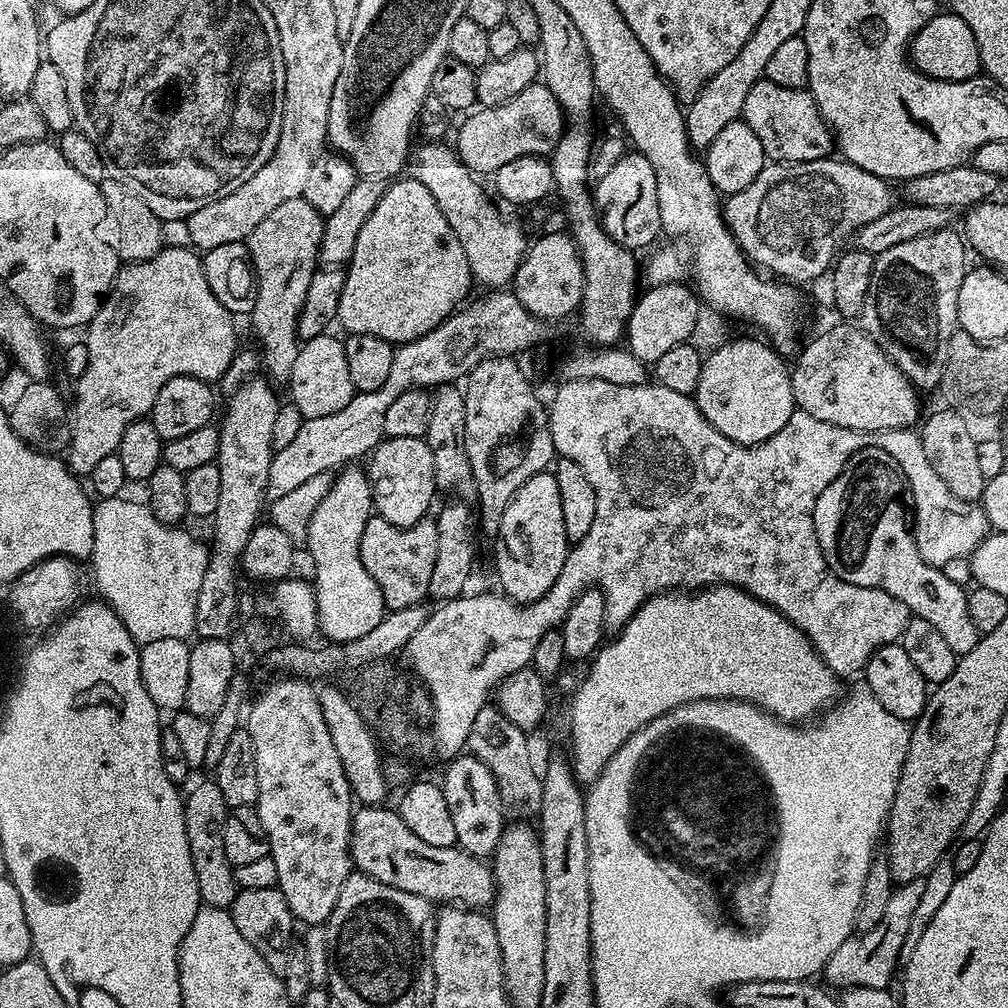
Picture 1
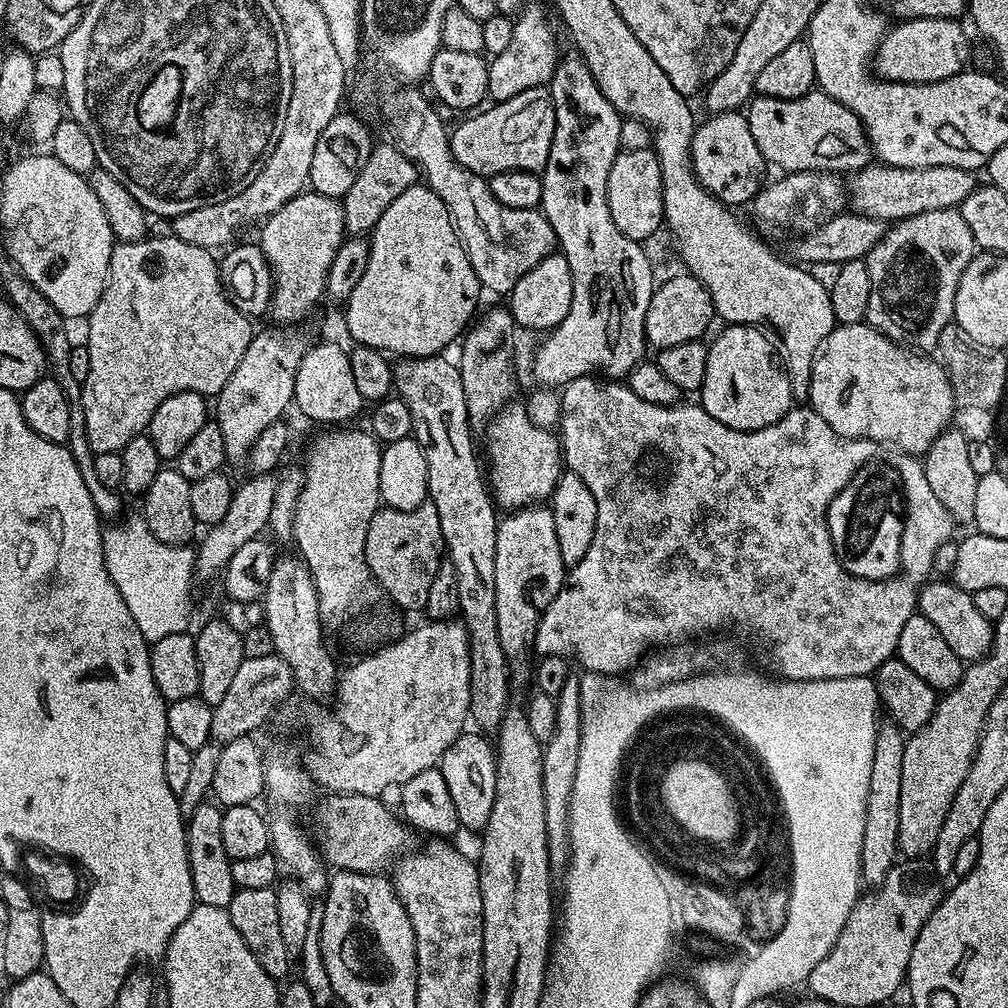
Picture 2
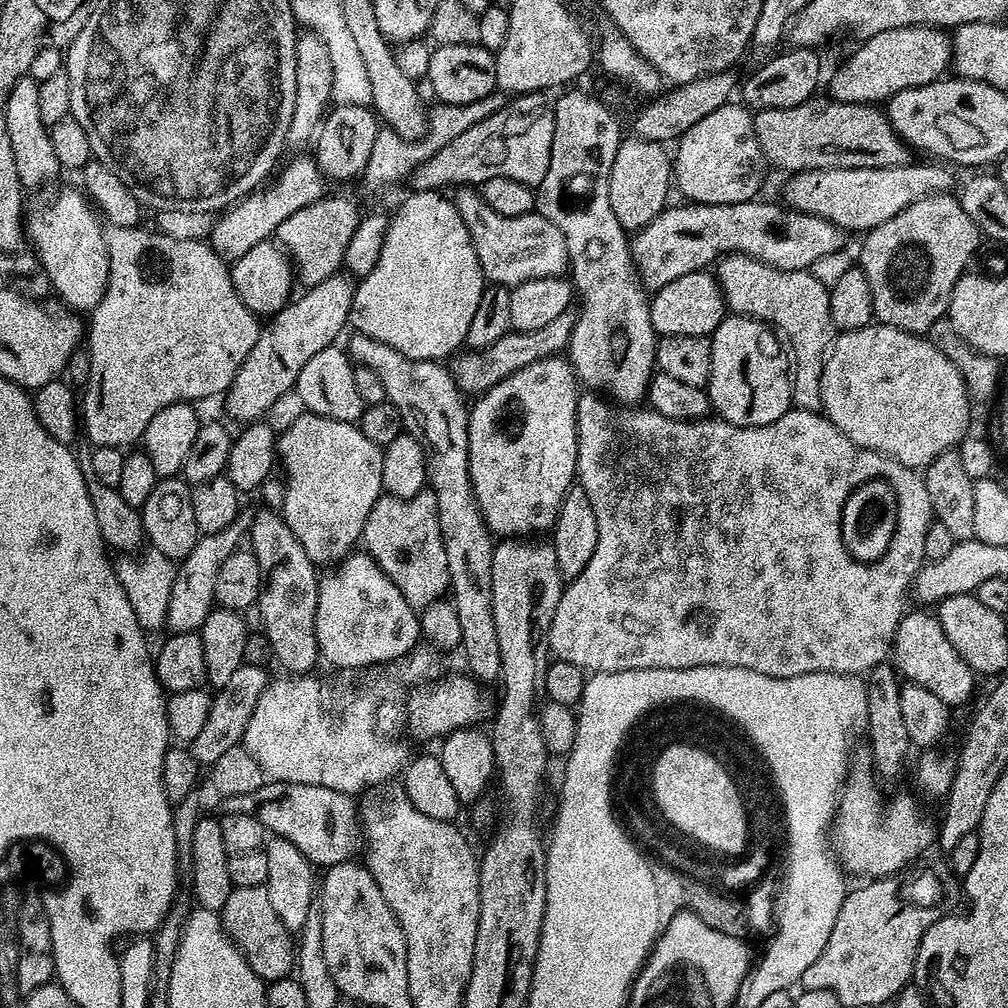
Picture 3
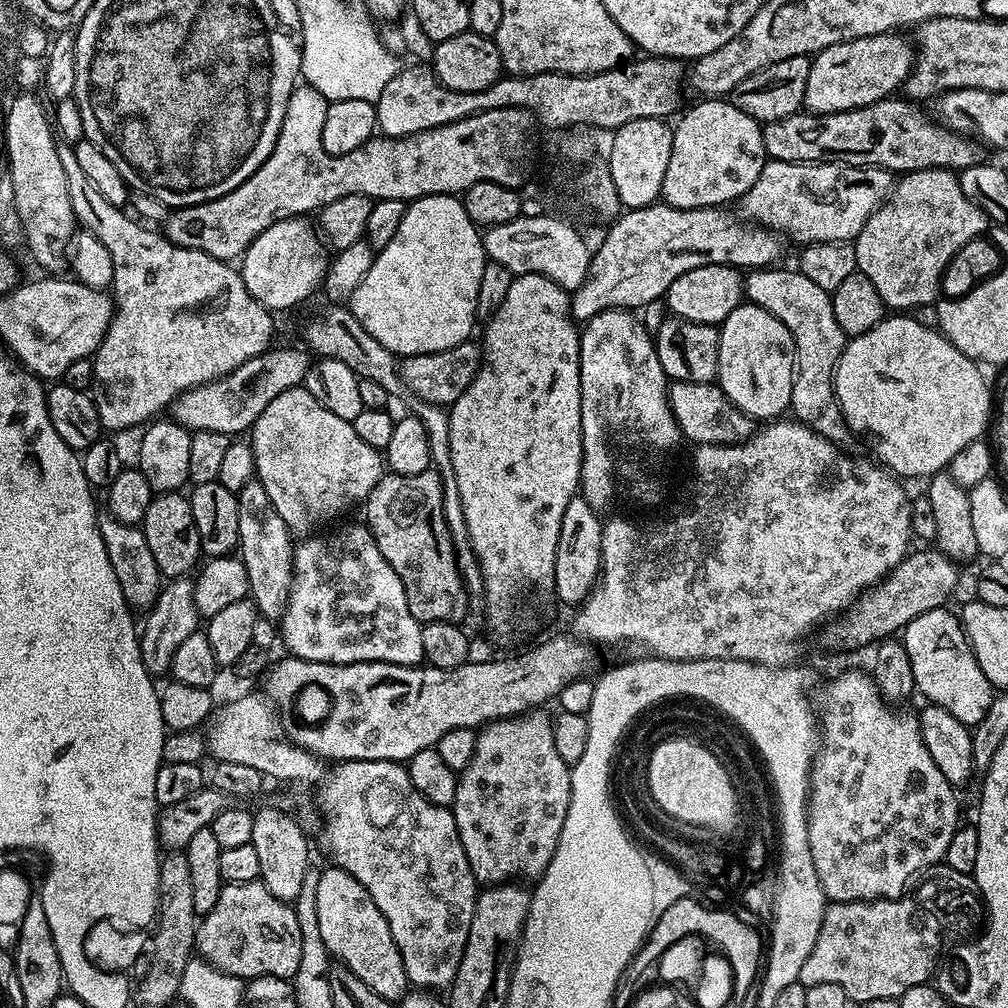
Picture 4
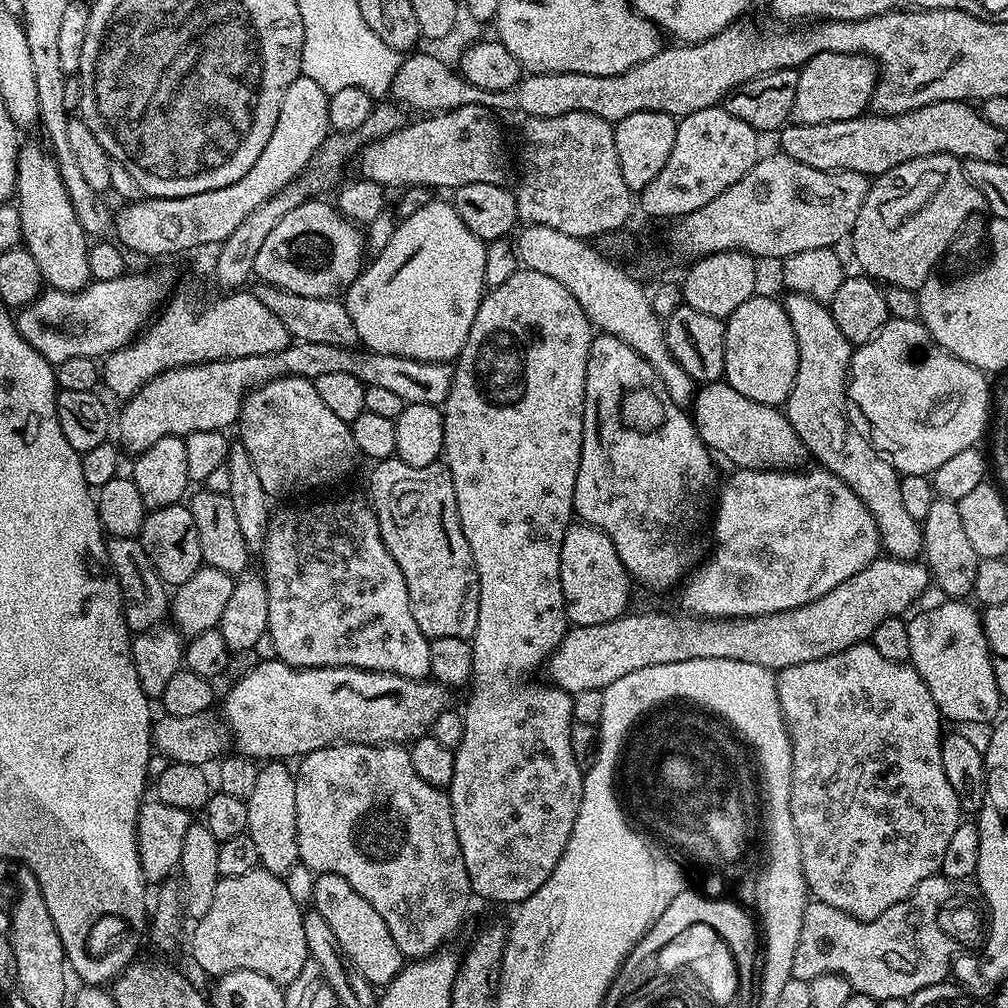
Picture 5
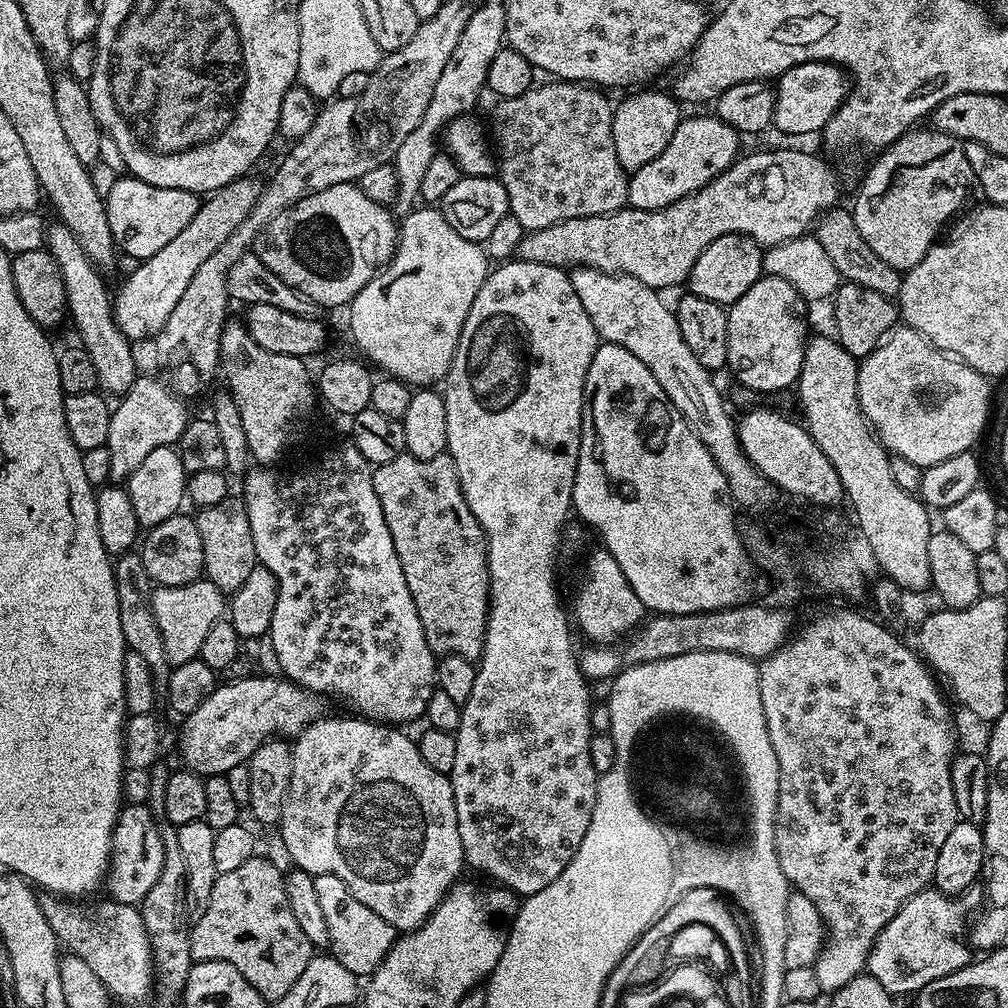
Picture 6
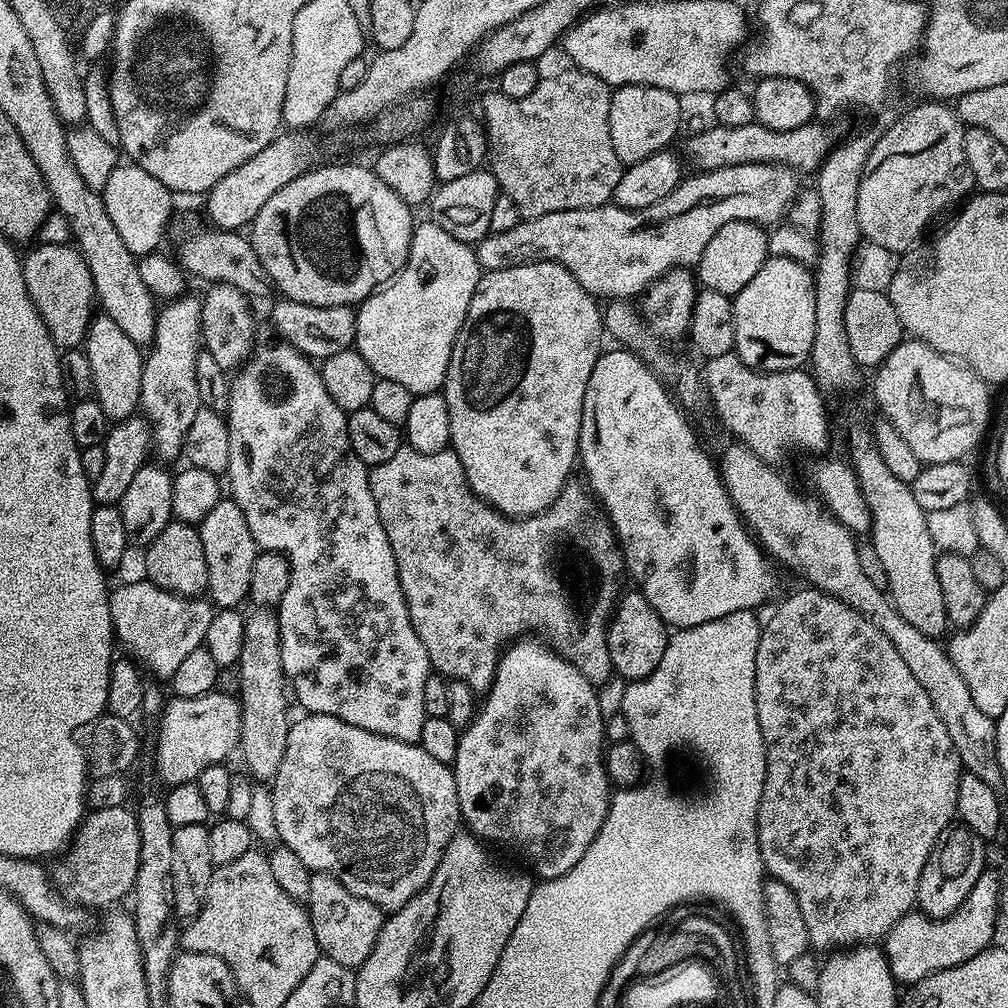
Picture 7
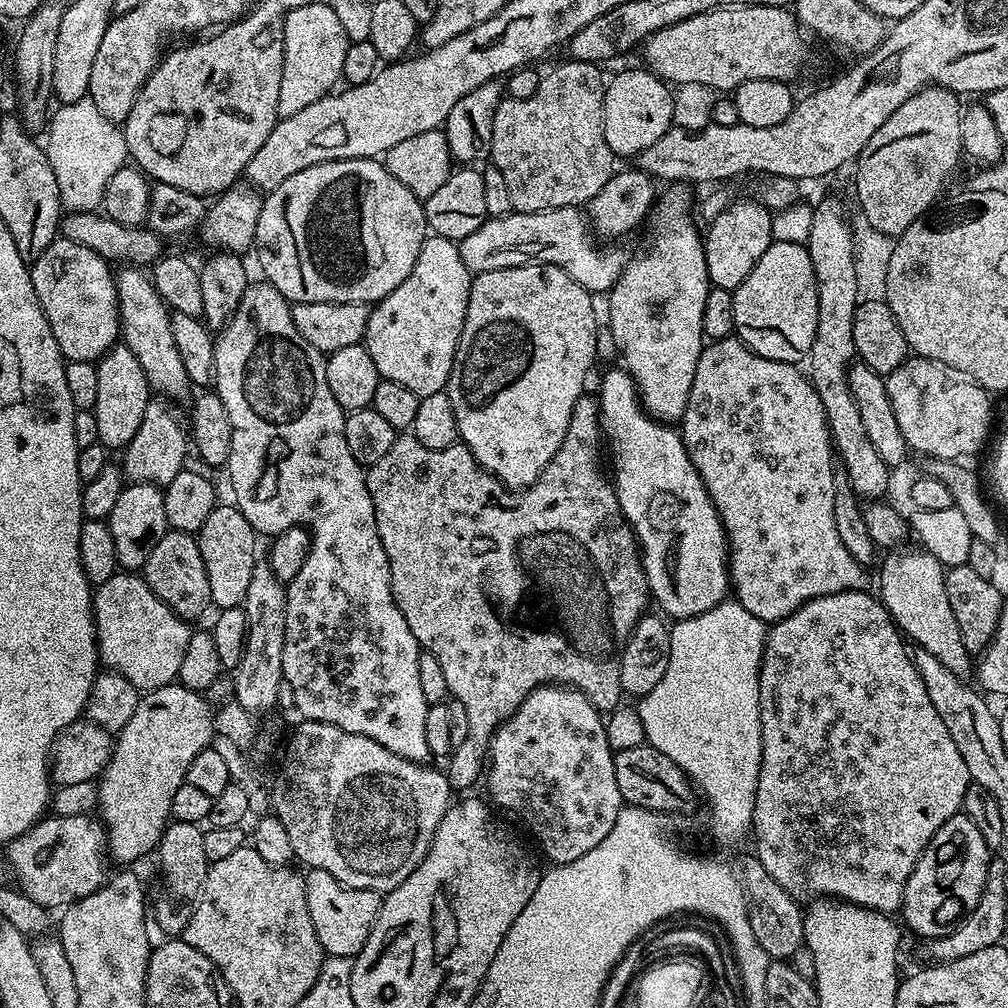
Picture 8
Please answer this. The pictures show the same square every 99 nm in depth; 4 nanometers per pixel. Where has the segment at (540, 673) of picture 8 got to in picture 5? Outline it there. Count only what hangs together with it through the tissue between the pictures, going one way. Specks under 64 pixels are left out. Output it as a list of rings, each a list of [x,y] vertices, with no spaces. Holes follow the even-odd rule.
[[[393,458],[379,461],[373,468],[376,469],[368,480],[367,495],[378,518],[382,542],[386,542],[390,558],[398,562],[398,570],[402,570],[406,578],[410,610],[414,614],[414,622],[418,622],[418,630],[422,630],[429,641],[438,638],[471,638],[478,626],[480,575],[474,566],[470,542],[466,542],[466,534],[462,534],[462,522],[458,518],[458,498],[454,494],[454,478],[447,463],[406,466],[406,462]]]

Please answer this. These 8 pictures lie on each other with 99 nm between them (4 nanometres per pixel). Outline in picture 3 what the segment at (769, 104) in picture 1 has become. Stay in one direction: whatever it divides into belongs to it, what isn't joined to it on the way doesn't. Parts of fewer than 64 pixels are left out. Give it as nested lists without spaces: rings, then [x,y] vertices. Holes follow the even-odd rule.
[[[813,98],[802,102],[798,106],[790,106],[789,108],[761,108],[754,116],[754,130],[758,138],[758,146],[762,150],[765,161],[769,165],[772,164],[776,168],[781,168],[784,174],[791,174],[794,172],[805,172],[806,170],[814,170],[815,168],[893,168],[899,164],[909,163],[910,149],[904,143],[899,134],[892,128],[891,122],[888,121],[887,115],[879,107],[871,104],[851,104],[850,102],[838,102],[831,98]]]

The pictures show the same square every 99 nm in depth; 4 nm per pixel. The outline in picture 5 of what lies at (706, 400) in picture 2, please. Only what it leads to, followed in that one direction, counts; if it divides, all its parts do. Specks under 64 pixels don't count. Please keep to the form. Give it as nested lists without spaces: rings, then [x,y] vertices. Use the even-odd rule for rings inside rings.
[[[751,296],[738,310],[734,310],[724,326],[726,330],[726,362],[723,379],[738,394],[762,402],[780,406],[787,401],[798,374],[798,342],[794,338],[794,326],[786,314],[783,303],[772,296]]]

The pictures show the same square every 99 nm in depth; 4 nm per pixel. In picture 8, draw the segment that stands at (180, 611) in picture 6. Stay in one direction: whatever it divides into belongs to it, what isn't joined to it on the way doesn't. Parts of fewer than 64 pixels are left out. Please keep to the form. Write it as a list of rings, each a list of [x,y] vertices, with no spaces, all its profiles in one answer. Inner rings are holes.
[[[117,570],[106,582],[95,585],[92,607],[96,617],[96,651],[107,671],[119,672],[142,694],[158,690],[179,677],[193,629],[189,621],[174,614],[150,590],[143,575]]]

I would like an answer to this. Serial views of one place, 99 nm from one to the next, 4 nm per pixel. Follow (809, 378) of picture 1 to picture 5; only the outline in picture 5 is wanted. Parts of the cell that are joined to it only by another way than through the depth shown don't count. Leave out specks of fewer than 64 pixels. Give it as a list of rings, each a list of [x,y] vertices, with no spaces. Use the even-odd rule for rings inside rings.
[[[889,319],[888,323],[882,326],[882,330],[878,330],[878,334],[874,334],[874,338],[870,338],[870,342],[866,342],[865,344],[859,345],[853,351],[852,354],[852,364],[848,368],[848,399],[851,401],[853,405],[856,404],[860,407],[860,412],[862,415],[865,416],[866,419],[869,420],[870,423],[873,424],[874,427],[877,428],[878,431],[881,432],[882,435],[885,436],[886,439],[889,440],[890,443],[893,444],[896,449],[893,452],[890,452],[890,459],[892,464],[895,466],[896,471],[900,473],[901,476],[927,476],[931,477],[932,473],[938,470],[938,466],[942,466],[942,462],[947,462],[948,459],[953,456],[954,454],[958,454],[962,450],[966,450],[967,448],[974,448],[977,447],[981,442],[980,439],[985,439],[986,433],[989,431],[990,428],[990,380],[985,373],[981,372],[980,369],[975,368],[974,366],[970,366],[966,362],[962,362],[962,358],[958,358],[957,356],[952,356],[945,348],[940,348],[937,344],[932,341],[932,336],[927,330],[924,329],[923,324],[920,323],[919,319],[917,320],[898,320],[898,319]]]

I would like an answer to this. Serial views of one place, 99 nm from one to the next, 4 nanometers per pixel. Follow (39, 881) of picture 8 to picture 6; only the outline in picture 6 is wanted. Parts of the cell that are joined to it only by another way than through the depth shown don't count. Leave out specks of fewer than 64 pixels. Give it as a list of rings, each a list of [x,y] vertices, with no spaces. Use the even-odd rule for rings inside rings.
[[[125,803],[116,819],[116,828],[112,831],[112,856],[108,859],[106,877],[107,895],[119,904],[143,904],[146,894],[154,890],[158,874],[162,874],[163,840],[160,833],[157,813],[151,811],[147,803]]]

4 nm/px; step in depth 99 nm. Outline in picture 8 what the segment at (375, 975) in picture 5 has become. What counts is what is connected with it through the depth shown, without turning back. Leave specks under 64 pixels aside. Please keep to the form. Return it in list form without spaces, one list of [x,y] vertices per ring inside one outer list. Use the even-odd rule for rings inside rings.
[[[308,868],[304,876],[304,885],[306,886],[306,906],[310,909],[310,922],[314,922],[314,934],[318,934],[318,942],[324,948],[325,953],[330,956],[351,956],[355,957],[362,950],[362,946],[366,946],[366,938],[370,938],[370,930],[374,926],[374,922],[378,918],[378,910],[382,899],[381,893],[374,890],[362,890],[361,888],[351,888],[342,882],[338,882],[338,878],[334,878],[334,874],[326,874],[326,870],[318,870],[317,868]]]

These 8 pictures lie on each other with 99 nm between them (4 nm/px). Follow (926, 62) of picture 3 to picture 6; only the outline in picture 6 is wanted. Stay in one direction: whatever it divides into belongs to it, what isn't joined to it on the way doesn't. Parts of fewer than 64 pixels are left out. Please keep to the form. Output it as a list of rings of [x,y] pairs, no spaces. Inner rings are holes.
[[[827,60],[818,62],[802,62],[790,70],[786,70],[780,76],[775,77],[774,87],[776,97],[774,98],[774,118],[772,128],[775,131],[785,132],[788,136],[808,136],[811,132],[823,133],[832,123],[832,116],[844,103],[844,97],[848,94],[850,87],[849,77],[839,64],[829,64]]]

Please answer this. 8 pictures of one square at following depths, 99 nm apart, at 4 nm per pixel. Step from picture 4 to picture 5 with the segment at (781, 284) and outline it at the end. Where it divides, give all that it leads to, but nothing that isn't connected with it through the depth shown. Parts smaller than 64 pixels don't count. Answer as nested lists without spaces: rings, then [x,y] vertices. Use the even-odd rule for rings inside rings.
[[[789,291],[785,296],[782,303],[798,342],[798,374],[782,411],[804,443],[805,453],[860,495],[876,519],[883,551],[897,560],[915,560],[924,547],[924,534],[921,521],[910,518],[902,503],[901,475],[887,455],[879,456],[871,442],[856,432],[848,417],[848,368],[854,345],[838,330],[827,303],[806,293]]]

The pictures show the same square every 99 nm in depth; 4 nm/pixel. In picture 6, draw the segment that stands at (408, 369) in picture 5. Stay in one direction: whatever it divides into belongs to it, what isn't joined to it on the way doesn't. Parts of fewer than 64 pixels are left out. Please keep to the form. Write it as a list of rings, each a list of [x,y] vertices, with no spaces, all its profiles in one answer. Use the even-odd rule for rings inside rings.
[[[137,375],[128,391],[119,397],[120,405],[112,408],[110,438],[106,445],[110,450],[110,481],[127,481],[128,476],[142,466],[152,451],[175,445],[179,441],[190,419],[187,406],[179,398],[171,383],[163,384],[156,376]]]

